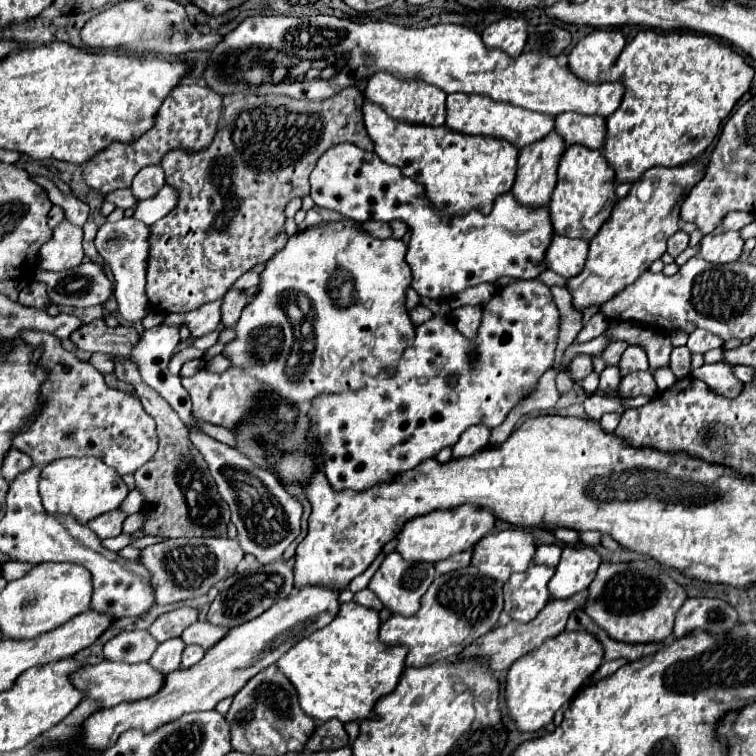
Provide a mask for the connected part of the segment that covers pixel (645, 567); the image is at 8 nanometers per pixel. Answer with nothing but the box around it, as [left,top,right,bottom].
[584,560,688,644]

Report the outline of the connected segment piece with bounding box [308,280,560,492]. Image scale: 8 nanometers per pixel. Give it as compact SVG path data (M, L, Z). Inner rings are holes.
M514 280L510 282L504 290L500 290L498 294L492 296L492 300L484 306L484 312L482 312L482 324L480 324L480 330L476 334L476 338L468 340L458 330L456 326L446 320L446 318L440 318L440 316L434 316L430 318L428 322L420 324L418 328L414 328L414 338L412 342L404 348L404 354L400 358L400 362L396 364L396 372L392 376L384 374L384 369L378 375L377 380L371 381L366 385L366 388L360 390L344 390L340 394L320 394L312 400L312 408L308 410L308 418L310 422L316 426L316 436L318 436L318 442L320 442L320 452L322 452L322 464L324 464L324 474L330 482L330 486L334 490L356 490L356 492L362 492L362 490L368 490L376 484L386 484L386 482L392 482L398 474L406 472L406 470L412 470L416 468L422 460L426 458L434 458L442 448L448 448L448 446L454 446L460 438L460 434L474 426L474 424L484 424L488 426L490 430L500 426L506 416L510 414L510 410L514 406L518 406L522 400L526 400L528 396L534 394L536 386L538 386L538 380L540 376L550 370L554 366L554 350L556 350L556 342L558 342L558 328L560 328L560 314L558 314L558 308L554 304L554 298L550 294L550 288L542 282L542 280ZM472 351L476 352L476 360L471 362L469 355Z

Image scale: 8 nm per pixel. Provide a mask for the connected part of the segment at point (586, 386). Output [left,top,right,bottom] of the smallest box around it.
[571,372,600,394]

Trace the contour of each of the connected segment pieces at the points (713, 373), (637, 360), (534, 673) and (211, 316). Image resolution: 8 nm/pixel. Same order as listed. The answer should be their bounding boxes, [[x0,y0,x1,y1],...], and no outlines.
[[692,362,744,398],[618,346,648,378],[506,632,604,732],[162,300,222,338]]

